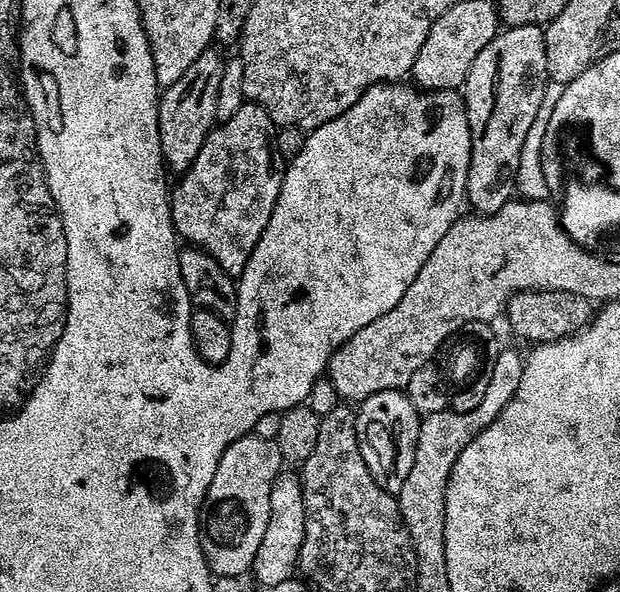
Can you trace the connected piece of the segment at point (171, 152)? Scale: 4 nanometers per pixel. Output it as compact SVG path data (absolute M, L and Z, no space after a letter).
M208 48L189 64L189 69L179 79L173 80L159 95L159 135L161 136L161 152L166 169L172 175L182 176L191 166L191 162L201 152L201 144L205 144L207 134L216 125L217 119L217 88L221 88L221 72L223 71L224 55L221 56L215 48Z

